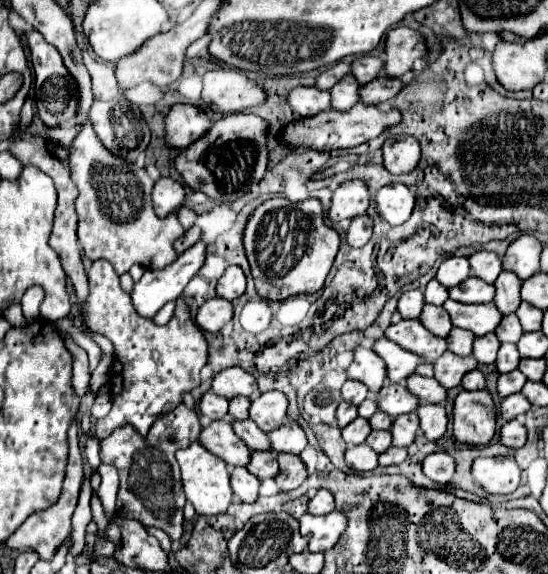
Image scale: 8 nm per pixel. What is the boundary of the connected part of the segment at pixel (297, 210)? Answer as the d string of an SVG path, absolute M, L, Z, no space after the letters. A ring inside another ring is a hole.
M275 197L261 203L247 219L243 247L259 297L283 301L295 295L315 295L333 265L339 249L339 235L323 221L323 207L317 199L291 203Z

